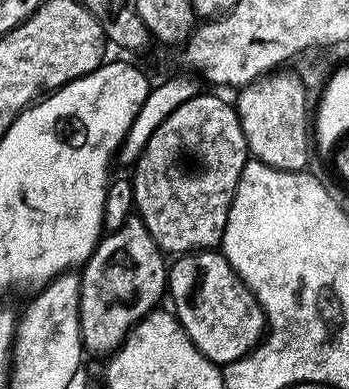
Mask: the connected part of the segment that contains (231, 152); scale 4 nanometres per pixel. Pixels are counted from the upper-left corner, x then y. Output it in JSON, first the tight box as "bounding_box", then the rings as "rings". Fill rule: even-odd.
{"bounding_box":[133,92,248,256],"rings":[[[200,92],[167,117],[133,167],[134,209],[160,250],[178,256],[222,243],[231,201],[248,161],[247,141],[230,101]]]}

